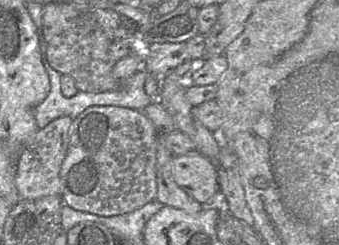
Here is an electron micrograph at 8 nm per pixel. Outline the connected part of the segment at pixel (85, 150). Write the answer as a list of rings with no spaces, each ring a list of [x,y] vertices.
[[[91,106],[78,115],[69,130],[69,145],[60,170],[63,203],[99,216],[134,211],[156,200],[156,135],[151,121],[142,113],[118,106]]]

